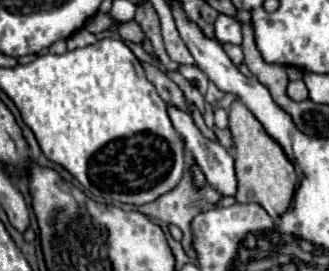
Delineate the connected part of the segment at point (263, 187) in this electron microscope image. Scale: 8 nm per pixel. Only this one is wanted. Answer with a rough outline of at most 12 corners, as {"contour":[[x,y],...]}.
{"contour":[[234,100],[236,202],[282,216],[296,190],[284,150]]}

